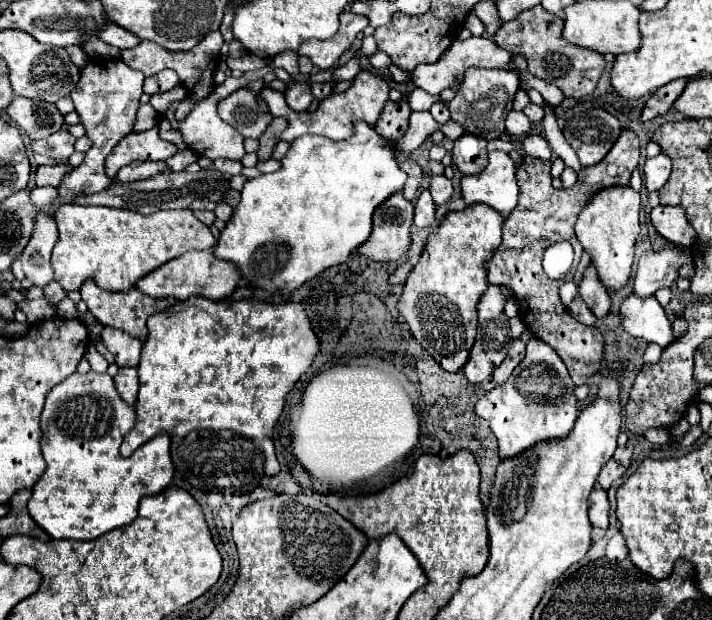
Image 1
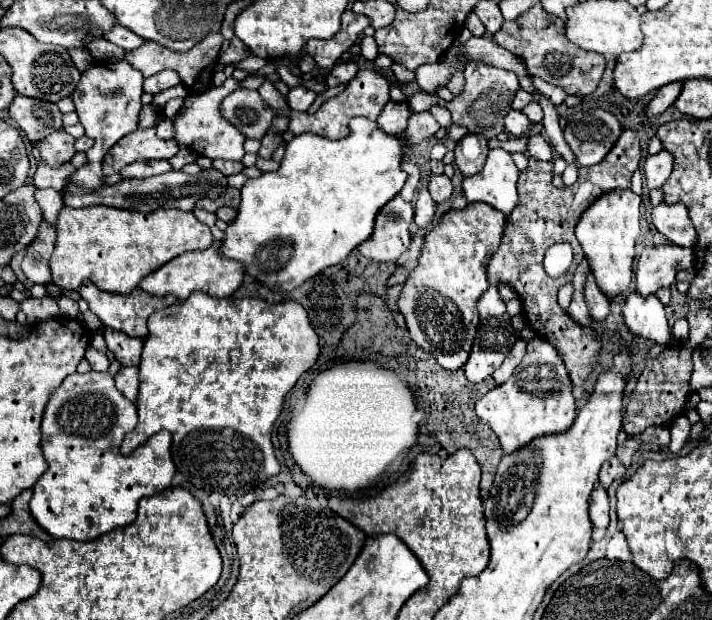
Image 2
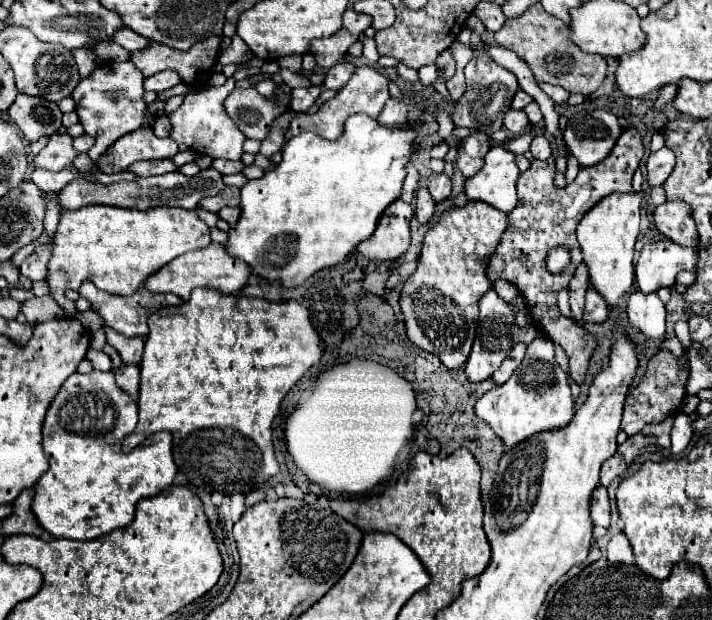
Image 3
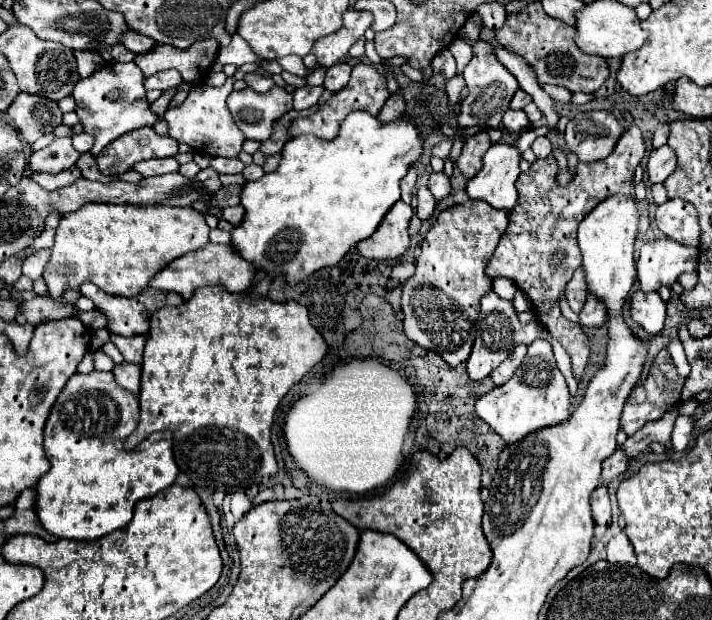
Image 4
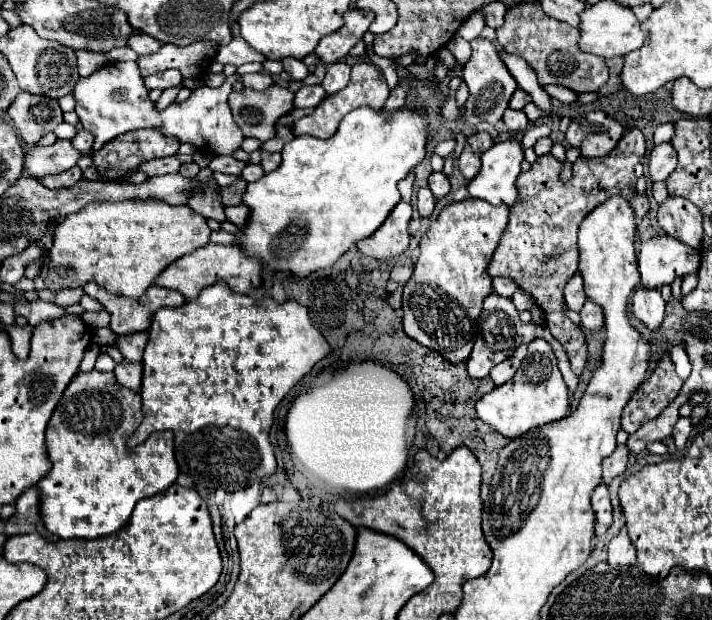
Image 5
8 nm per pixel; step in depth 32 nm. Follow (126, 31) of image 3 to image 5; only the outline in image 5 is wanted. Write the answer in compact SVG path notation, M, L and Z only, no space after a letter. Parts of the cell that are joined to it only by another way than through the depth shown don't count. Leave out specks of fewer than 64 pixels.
M148 34L142 36L132 36L132 40L128 42L128 46L138 54L138 56L148 56L148 54L156 54L162 48L160 40L154 40Z

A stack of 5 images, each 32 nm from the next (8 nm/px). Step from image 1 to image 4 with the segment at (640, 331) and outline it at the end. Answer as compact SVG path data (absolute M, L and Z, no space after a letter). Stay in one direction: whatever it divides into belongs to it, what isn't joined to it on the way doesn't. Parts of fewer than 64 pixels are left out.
M636 290L630 298L630 316L638 322L650 336L656 336L666 318L666 304L658 292Z

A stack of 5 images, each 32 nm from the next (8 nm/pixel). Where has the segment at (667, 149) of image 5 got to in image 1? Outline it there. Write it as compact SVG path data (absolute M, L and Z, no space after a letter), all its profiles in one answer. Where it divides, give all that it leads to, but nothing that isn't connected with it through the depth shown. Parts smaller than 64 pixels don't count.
M660 152L654 158L646 158L646 162L644 162L644 186L646 186L646 190L648 192L660 190L666 184L666 180L670 178L670 170L672 170L672 162L664 152Z

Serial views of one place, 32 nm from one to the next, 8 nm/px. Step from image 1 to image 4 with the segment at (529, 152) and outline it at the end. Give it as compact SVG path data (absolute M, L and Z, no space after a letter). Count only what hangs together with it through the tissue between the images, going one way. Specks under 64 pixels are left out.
M546 136L536 138L536 142L532 144L532 150L534 150L534 154L536 154L538 158L544 158L544 156L548 156L548 154L552 152L552 142L550 142Z

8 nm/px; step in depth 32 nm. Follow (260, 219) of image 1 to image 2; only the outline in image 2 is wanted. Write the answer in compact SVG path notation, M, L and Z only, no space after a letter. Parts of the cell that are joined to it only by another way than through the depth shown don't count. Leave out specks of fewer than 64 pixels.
M364 116L350 118L348 136L336 142L312 132L294 136L286 144L284 160L276 172L266 172L242 186L238 218L228 226L220 250L232 260L240 260L246 268L246 274L268 288L276 284L286 292L298 288L320 270L344 262L358 244L370 238L376 214L386 202L400 194L404 186L404 154L406 134L388 134L376 122Z

